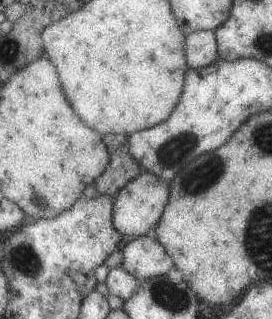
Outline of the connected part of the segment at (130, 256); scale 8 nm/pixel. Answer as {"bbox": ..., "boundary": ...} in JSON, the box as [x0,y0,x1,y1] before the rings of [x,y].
{"bbox":[122,237,174,285],"boundary":[[[137,237],[128,242],[122,253],[122,267],[135,276],[140,285],[151,277],[164,275],[174,266],[173,259],[155,237]]]}

